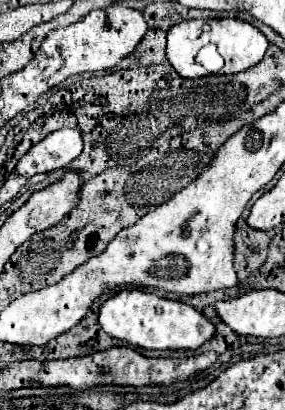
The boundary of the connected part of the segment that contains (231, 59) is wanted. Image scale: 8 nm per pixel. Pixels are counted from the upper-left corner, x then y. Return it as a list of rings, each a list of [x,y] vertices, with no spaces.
[[[200,18],[200,20],[180,22],[168,30],[166,58],[170,60],[170,64],[174,66],[174,70],[180,76],[186,76],[186,78],[202,76],[202,72],[198,72],[196,54],[204,44],[210,44],[210,42],[218,44],[218,50],[224,58],[224,74],[236,74],[236,72],[252,68],[254,64],[258,64],[264,58],[264,52],[268,48],[266,36],[258,28],[254,28],[252,24],[248,24],[244,20],[236,20],[236,18],[206,18],[206,20],[202,20]]]

